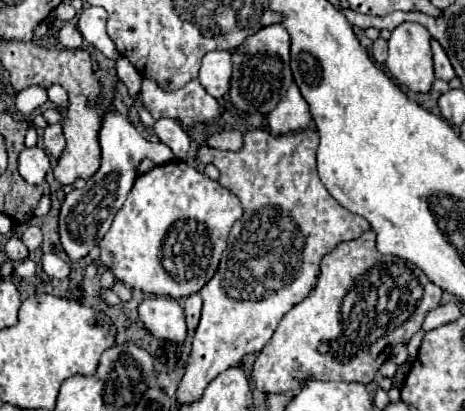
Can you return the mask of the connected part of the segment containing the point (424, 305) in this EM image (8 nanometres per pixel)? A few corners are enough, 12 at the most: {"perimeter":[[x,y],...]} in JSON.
{"perimeter":[[374,232],[320,264],[252,366],[368,384],[442,288]]}

